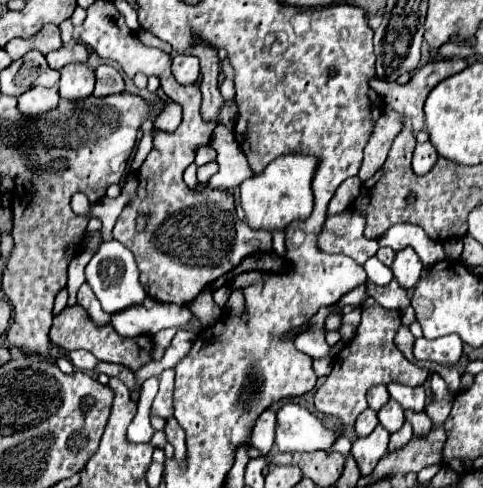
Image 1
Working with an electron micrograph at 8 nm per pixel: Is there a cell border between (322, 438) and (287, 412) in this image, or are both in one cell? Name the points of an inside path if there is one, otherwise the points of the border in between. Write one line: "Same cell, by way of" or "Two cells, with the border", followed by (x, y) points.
Same cell, by way of (304, 422)

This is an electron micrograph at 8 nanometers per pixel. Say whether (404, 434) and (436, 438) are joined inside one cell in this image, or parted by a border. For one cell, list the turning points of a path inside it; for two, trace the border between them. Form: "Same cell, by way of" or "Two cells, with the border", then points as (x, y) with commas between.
Two cells, with the border (389, 452), (402, 450), (402, 447), (405, 447), (410, 442), (410, 439), (413, 436)

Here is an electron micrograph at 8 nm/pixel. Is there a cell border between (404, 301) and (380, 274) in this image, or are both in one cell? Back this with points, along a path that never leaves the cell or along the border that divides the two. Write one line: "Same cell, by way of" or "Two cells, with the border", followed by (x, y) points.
Two cells, with the border (367, 280), (379, 286), (386, 286), (388, 283), (392, 281), (393, 277)

